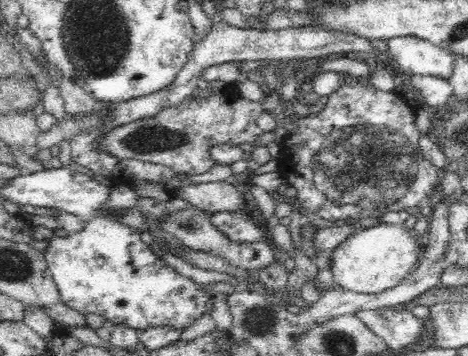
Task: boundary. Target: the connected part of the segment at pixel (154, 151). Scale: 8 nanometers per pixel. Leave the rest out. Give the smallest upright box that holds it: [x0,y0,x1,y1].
[93,92,262,175]

